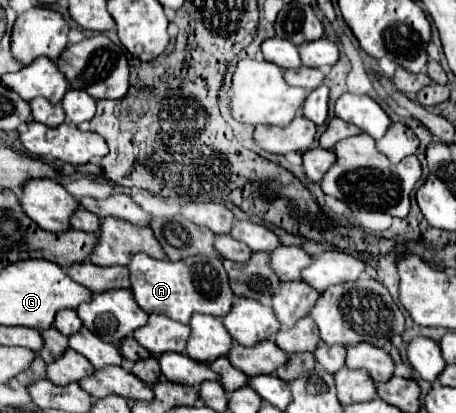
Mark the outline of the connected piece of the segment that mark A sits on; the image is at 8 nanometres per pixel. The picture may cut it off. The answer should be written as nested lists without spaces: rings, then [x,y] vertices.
[[[134,254],[130,264],[128,264],[128,270],[130,270],[130,290],[134,294],[134,300],[148,314],[158,312],[158,314],[164,314],[164,316],[168,316],[176,322],[188,324],[190,316],[196,314],[196,312],[210,314],[210,316],[224,316],[232,308],[234,294],[228,286],[228,276],[226,276],[226,270],[222,266],[222,258],[216,258],[216,256],[190,256],[190,258],[180,260],[180,262],[170,262],[170,260],[166,262],[166,260],[150,258],[146,254]]]

